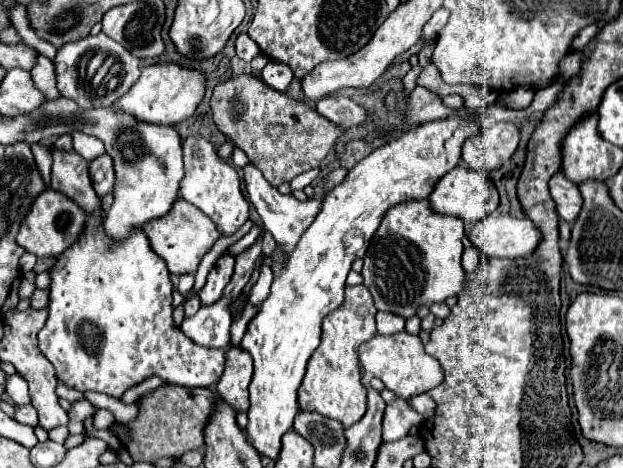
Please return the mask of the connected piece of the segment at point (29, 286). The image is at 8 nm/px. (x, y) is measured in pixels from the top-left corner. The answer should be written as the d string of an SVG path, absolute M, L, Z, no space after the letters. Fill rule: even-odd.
M28 271L24 277L22 277L22 287L20 287L20 299L26 299L34 293L36 289L36 271Z

